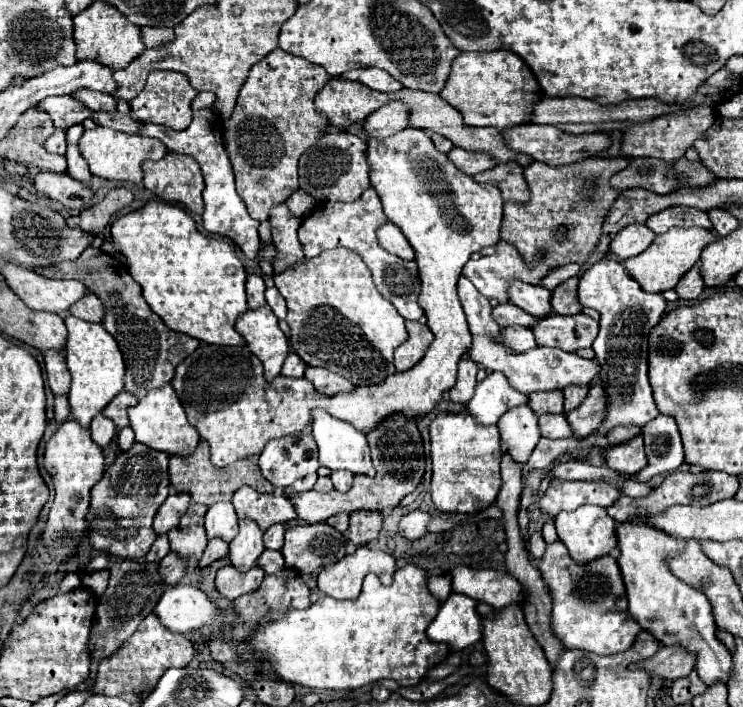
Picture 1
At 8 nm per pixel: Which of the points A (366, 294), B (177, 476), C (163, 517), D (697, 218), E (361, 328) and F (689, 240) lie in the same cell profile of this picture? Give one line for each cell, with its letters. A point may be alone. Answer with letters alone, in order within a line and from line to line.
A E
B
C
D
F

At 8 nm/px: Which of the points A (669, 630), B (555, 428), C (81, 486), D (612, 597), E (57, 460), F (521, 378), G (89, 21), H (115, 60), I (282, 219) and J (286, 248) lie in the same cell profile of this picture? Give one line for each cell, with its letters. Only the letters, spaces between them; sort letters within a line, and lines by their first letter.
A
B
C E
D
F
G H
I J

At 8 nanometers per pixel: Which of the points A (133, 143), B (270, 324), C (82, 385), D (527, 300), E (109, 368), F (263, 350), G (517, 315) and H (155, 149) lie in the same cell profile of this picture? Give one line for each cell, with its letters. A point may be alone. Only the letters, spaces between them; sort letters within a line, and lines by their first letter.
A H
B F
C E
D
G

